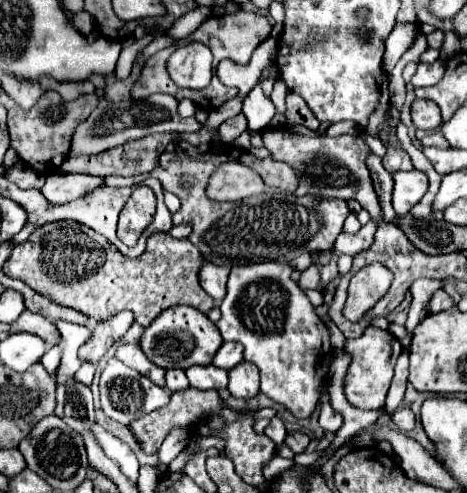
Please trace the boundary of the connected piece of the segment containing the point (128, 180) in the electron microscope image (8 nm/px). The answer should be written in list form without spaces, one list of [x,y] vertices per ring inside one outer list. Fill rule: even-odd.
[[[142,174],[132,177],[108,176],[104,182],[106,182],[108,186],[132,186],[132,184],[142,182],[144,178],[146,178],[146,176],[142,176]]]

